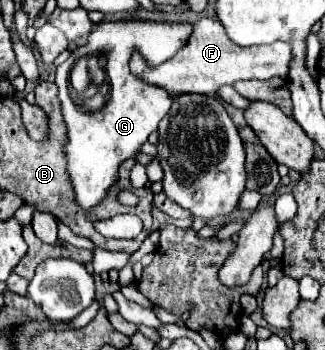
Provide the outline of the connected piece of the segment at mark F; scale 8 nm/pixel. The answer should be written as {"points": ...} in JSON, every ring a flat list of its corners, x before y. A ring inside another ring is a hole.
{"points":[[201,18,195,24,195,32,185,48,177,52,171,60,157,68,149,68,141,56,133,54,131,68,137,76,143,80,149,80,151,84,163,84,169,88,169,92,175,94,185,94,185,92,195,92,195,94,205,94,213,96,219,86,225,84,235,84,239,80,269,80,273,76,285,78,289,72,289,62,291,62,291,48,289,44,271,44,263,48,239,48,229,40,225,30,221,28,221,22,215,18]]}

